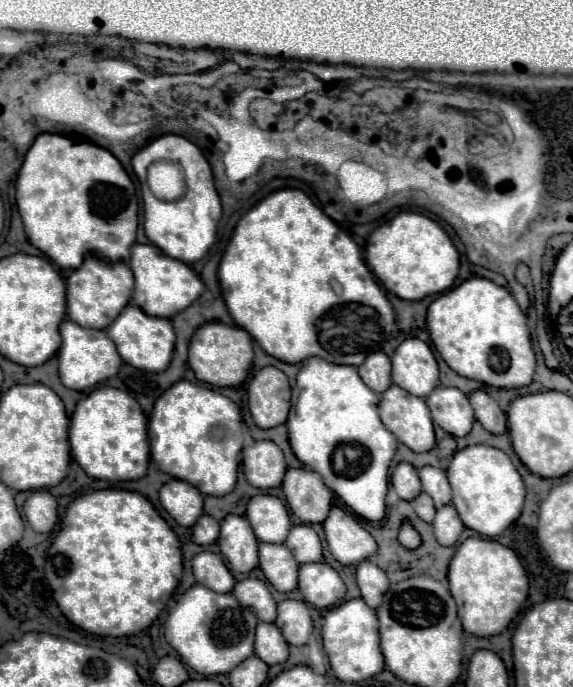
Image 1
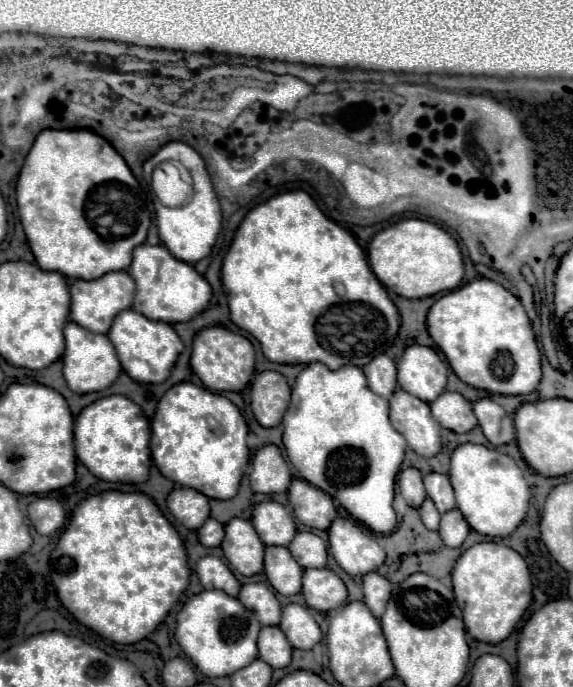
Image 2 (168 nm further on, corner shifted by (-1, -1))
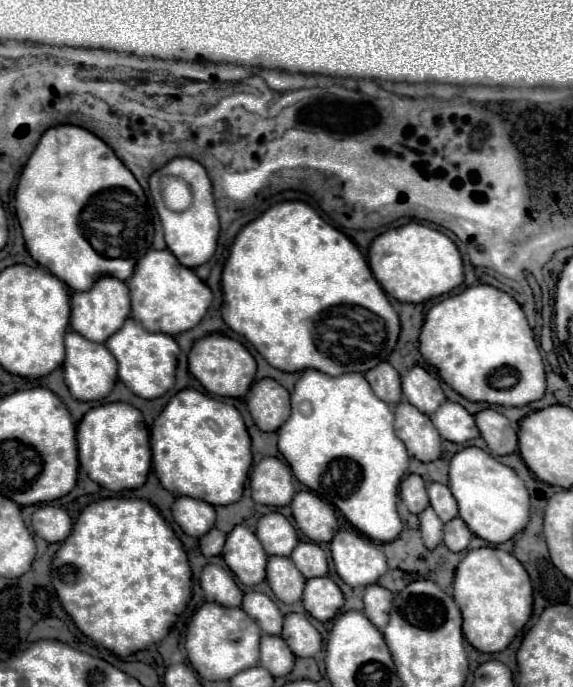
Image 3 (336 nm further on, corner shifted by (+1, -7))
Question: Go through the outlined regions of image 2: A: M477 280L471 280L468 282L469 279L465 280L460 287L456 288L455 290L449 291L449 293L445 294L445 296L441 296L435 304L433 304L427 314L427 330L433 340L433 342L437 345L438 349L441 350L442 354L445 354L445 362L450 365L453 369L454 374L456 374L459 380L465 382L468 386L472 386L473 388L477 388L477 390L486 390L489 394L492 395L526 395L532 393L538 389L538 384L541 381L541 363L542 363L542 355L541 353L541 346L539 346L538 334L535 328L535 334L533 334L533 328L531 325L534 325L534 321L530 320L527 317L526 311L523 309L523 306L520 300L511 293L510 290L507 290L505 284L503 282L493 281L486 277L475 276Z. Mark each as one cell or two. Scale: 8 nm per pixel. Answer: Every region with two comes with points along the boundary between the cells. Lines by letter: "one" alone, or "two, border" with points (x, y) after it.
A: one

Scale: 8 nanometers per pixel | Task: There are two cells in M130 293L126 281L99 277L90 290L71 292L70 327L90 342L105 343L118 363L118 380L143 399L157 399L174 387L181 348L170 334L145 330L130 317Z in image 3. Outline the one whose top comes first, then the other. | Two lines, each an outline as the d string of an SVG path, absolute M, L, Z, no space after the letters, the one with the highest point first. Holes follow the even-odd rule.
M113 276L99 277L90 290L71 292L69 329L78 332L90 342L104 343L130 317L130 308L130 293L126 281Z
M127 317L116 334L104 342L105 347L113 354L118 363L118 380L132 392L143 399L157 399L164 396L174 387L175 372L181 348L176 337L170 334L145 330L133 317Z

